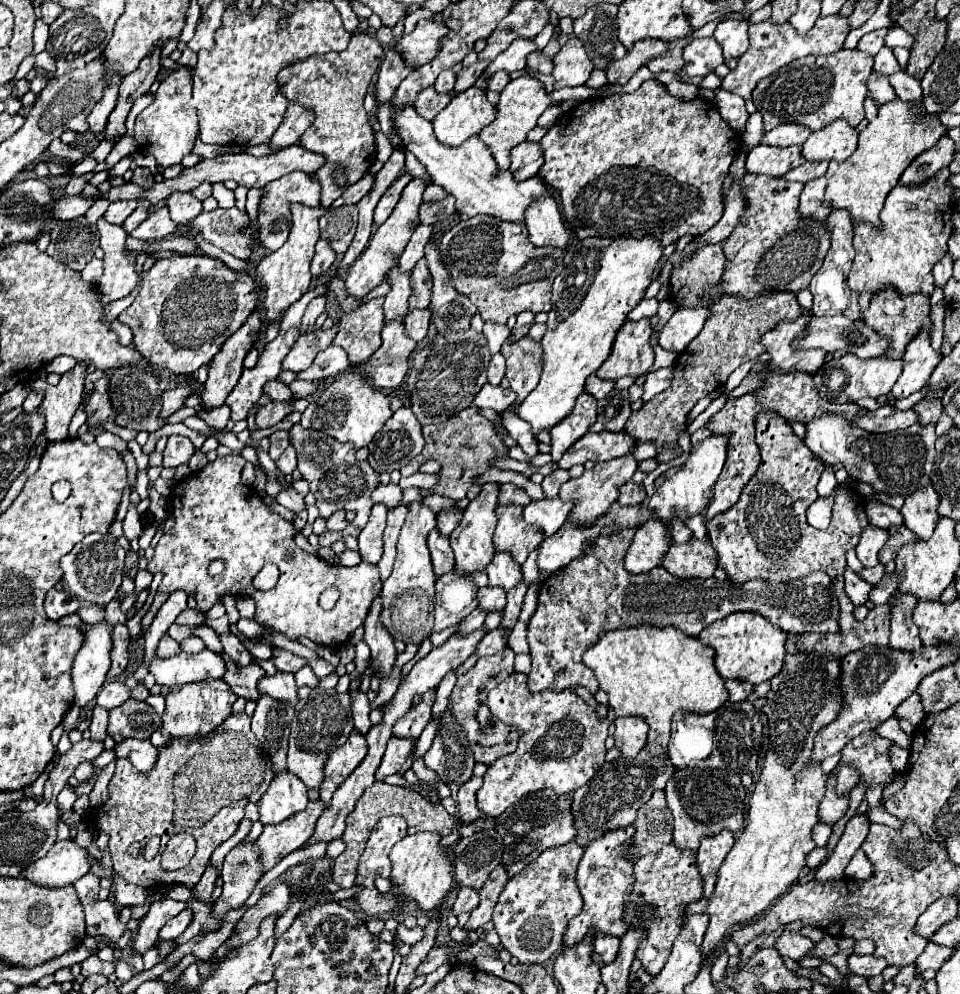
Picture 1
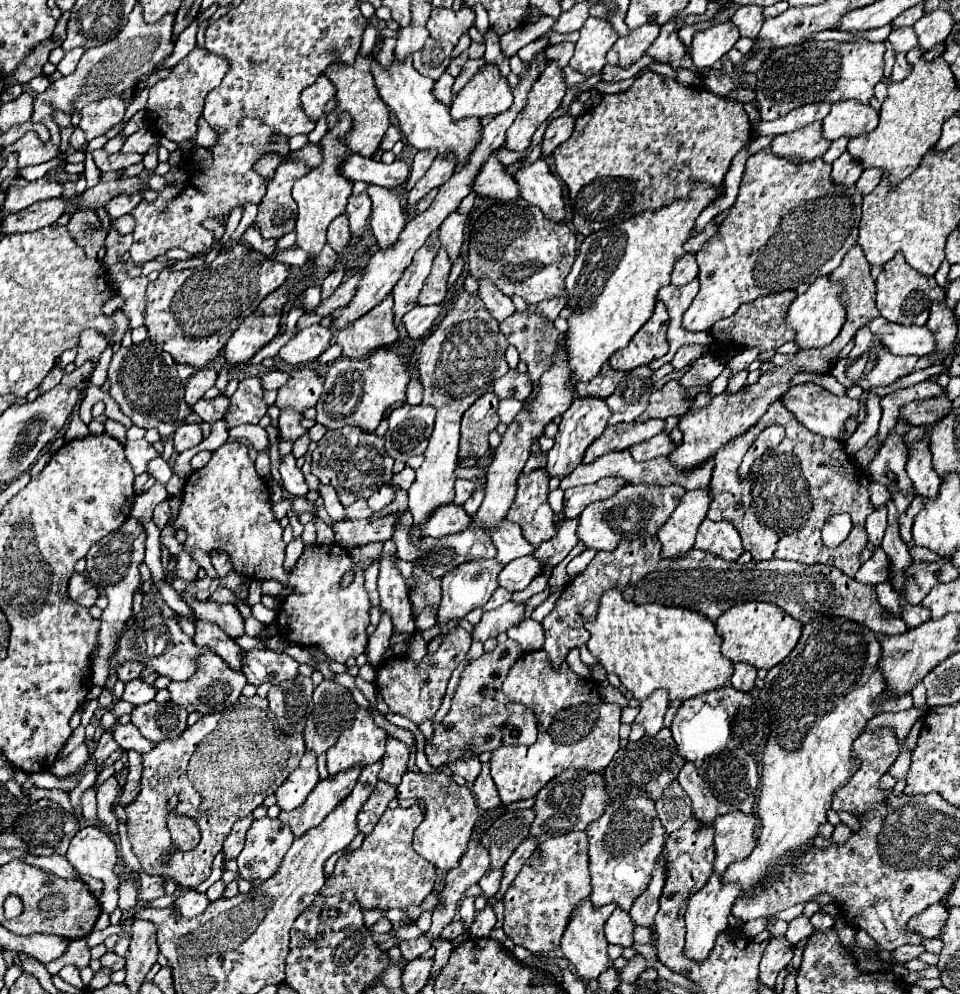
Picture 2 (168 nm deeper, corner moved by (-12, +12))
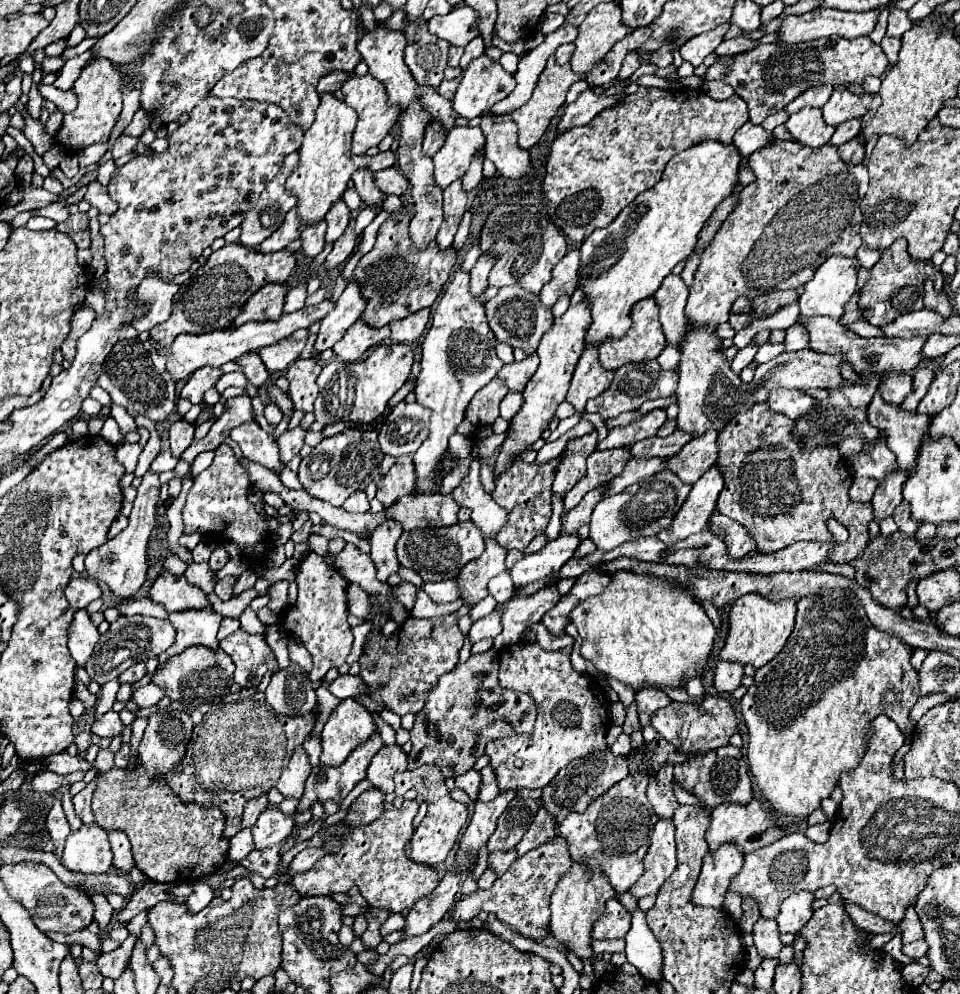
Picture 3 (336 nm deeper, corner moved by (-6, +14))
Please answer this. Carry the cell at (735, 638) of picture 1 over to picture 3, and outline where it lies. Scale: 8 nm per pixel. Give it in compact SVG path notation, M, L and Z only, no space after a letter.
M755 593L739 597L733 603L727 617L729 633L725 639L725 647L719 653L719 659L737 661L741 665L753 665L755 669L763 667L783 649L785 641L789 639L795 625L795 611L797 609L793 599L783 599L779 603L773 603Z

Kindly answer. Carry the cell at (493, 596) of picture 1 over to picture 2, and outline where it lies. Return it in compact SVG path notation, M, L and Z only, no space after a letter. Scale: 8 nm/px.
M525 555L525 557L513 559L503 567L503 571L499 573L499 585L511 593L521 591L541 573L545 573L545 567L541 565L541 561L535 559L533 555Z

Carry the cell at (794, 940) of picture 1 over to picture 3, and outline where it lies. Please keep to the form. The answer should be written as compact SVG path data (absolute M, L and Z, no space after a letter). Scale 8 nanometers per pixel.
M799 891L791 897L787 897L781 905L781 913L777 917L779 931L781 933L799 933L799 929L811 919L811 903L813 903L813 893L809 891Z

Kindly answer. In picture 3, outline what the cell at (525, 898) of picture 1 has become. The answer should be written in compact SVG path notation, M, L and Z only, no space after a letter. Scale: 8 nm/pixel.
M555 835L551 841L531 849L529 853L525 853L523 857L519 857L511 869L501 875L493 887L489 891L477 891L469 897L465 897L463 901L459 899L451 911L453 921L461 921L461 919L473 919L479 911L487 911L487 913L495 913L497 919L505 925L509 925L513 931L517 931L519 935L541 943L547 935L549 935L549 897L555 889L555 885L559 883L559 879L571 869L573 861L569 857L569 849L567 849L567 841L563 841L563 837Z

